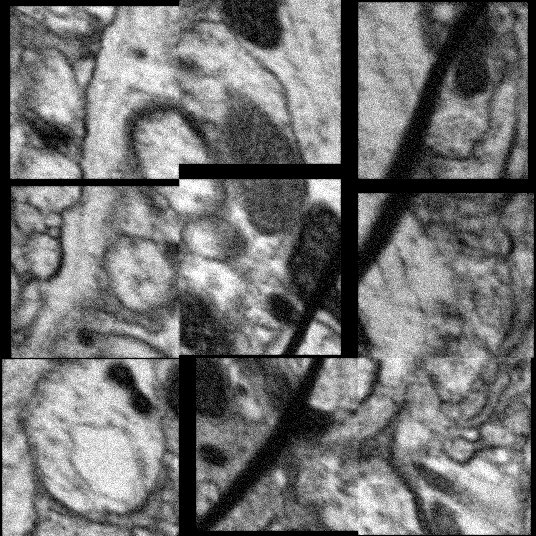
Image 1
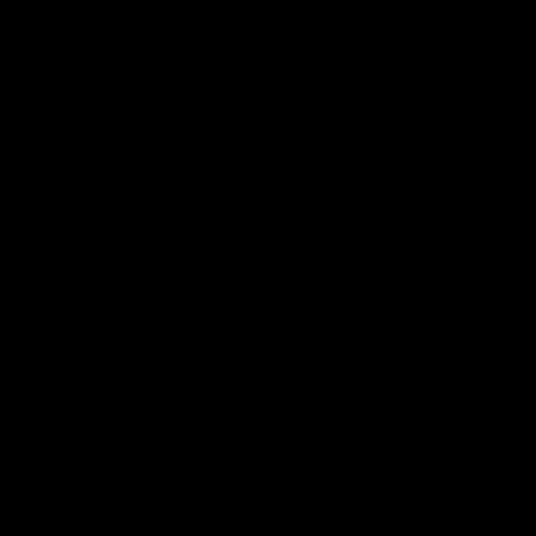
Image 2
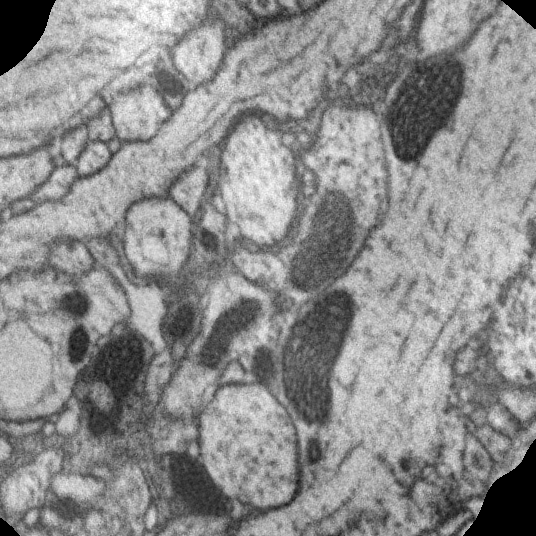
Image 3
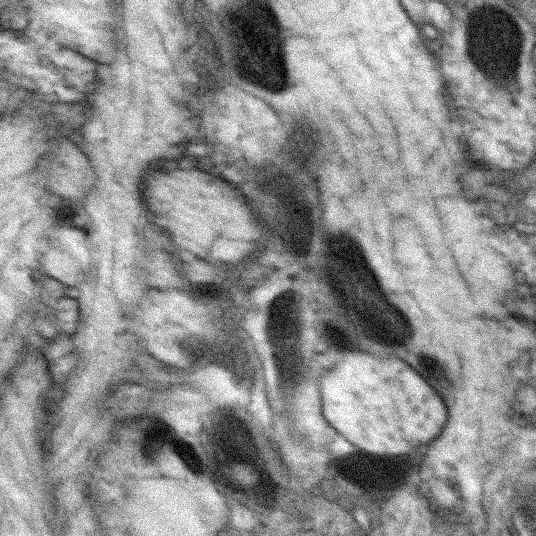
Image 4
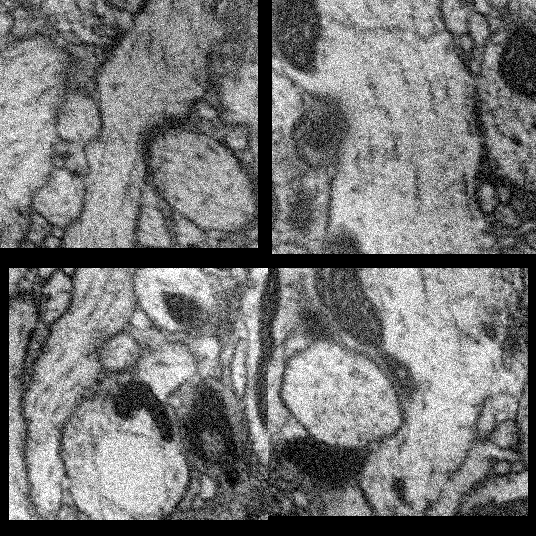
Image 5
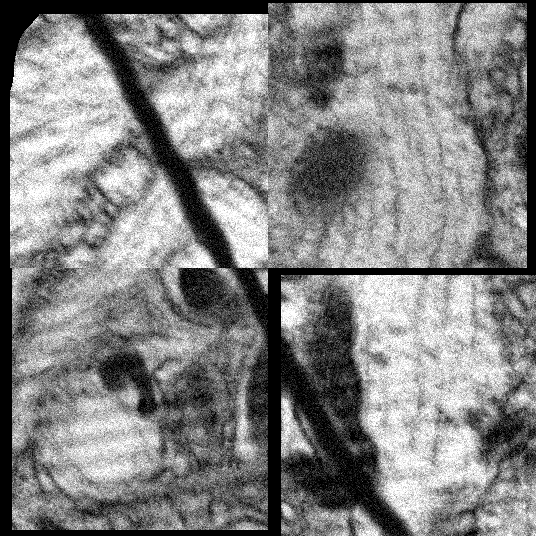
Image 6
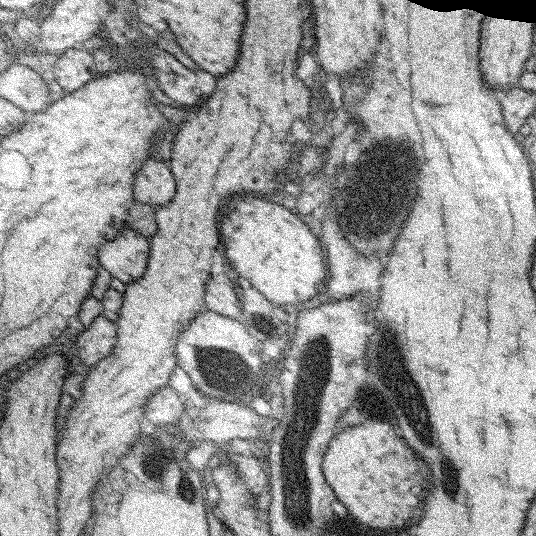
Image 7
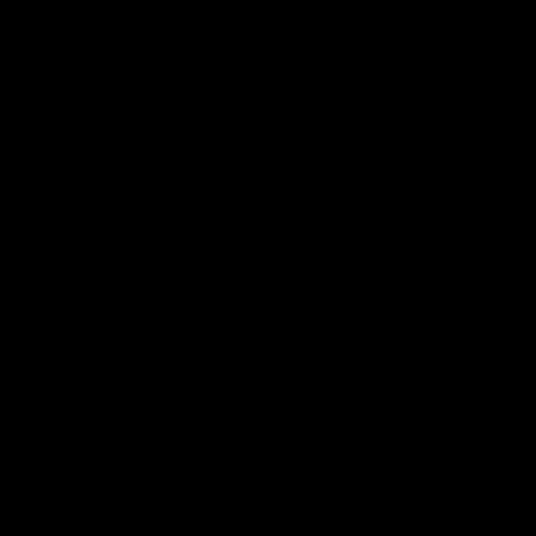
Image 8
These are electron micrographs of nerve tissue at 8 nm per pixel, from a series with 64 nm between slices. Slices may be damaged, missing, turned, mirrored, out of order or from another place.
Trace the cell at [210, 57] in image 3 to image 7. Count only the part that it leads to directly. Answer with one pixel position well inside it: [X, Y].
[157, 186]

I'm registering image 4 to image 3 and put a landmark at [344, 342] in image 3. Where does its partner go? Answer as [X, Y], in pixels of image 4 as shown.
[369, 261]

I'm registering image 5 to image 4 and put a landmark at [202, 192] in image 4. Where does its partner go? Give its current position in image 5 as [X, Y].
[198, 154]

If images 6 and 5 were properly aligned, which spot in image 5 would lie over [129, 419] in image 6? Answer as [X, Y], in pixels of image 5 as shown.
[155, 451]

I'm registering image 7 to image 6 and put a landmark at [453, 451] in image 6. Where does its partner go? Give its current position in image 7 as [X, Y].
[520, 450]

